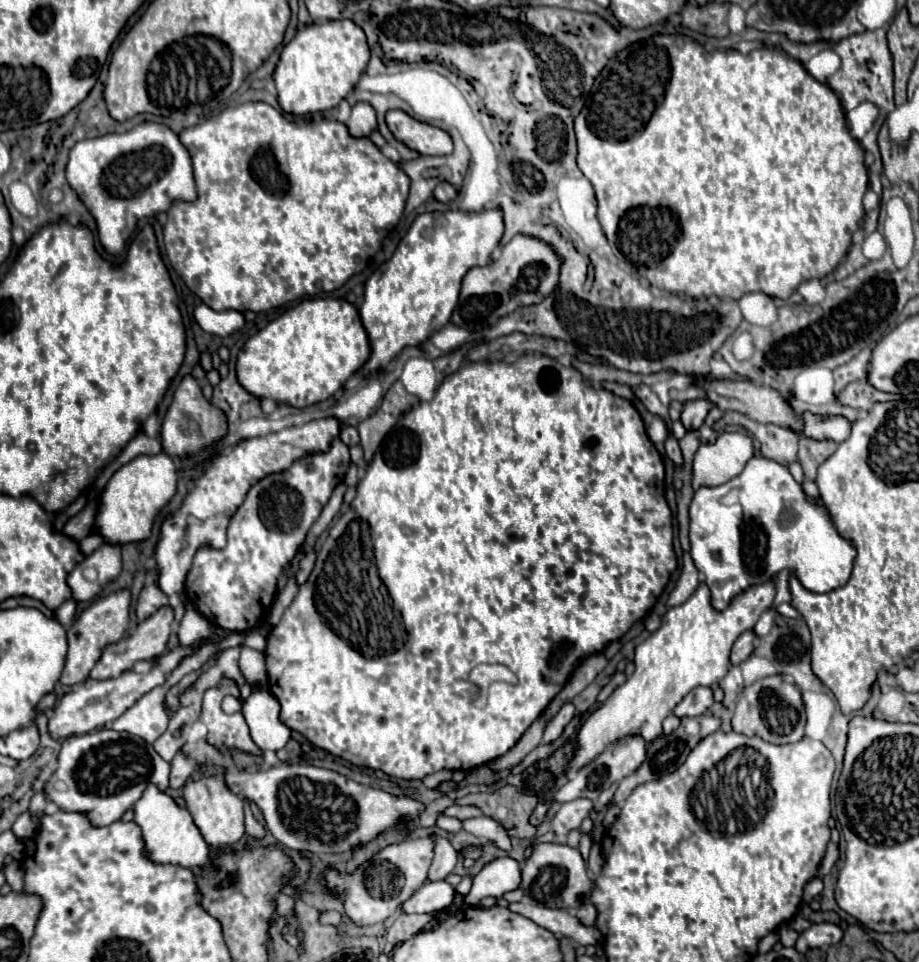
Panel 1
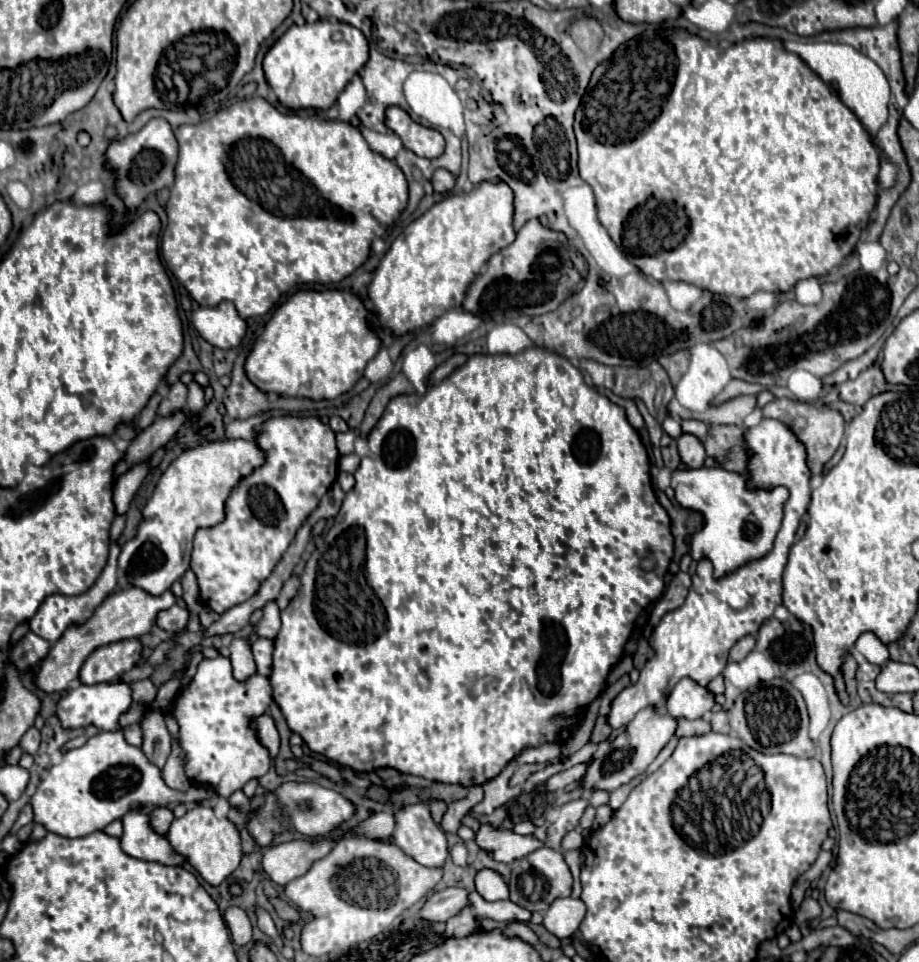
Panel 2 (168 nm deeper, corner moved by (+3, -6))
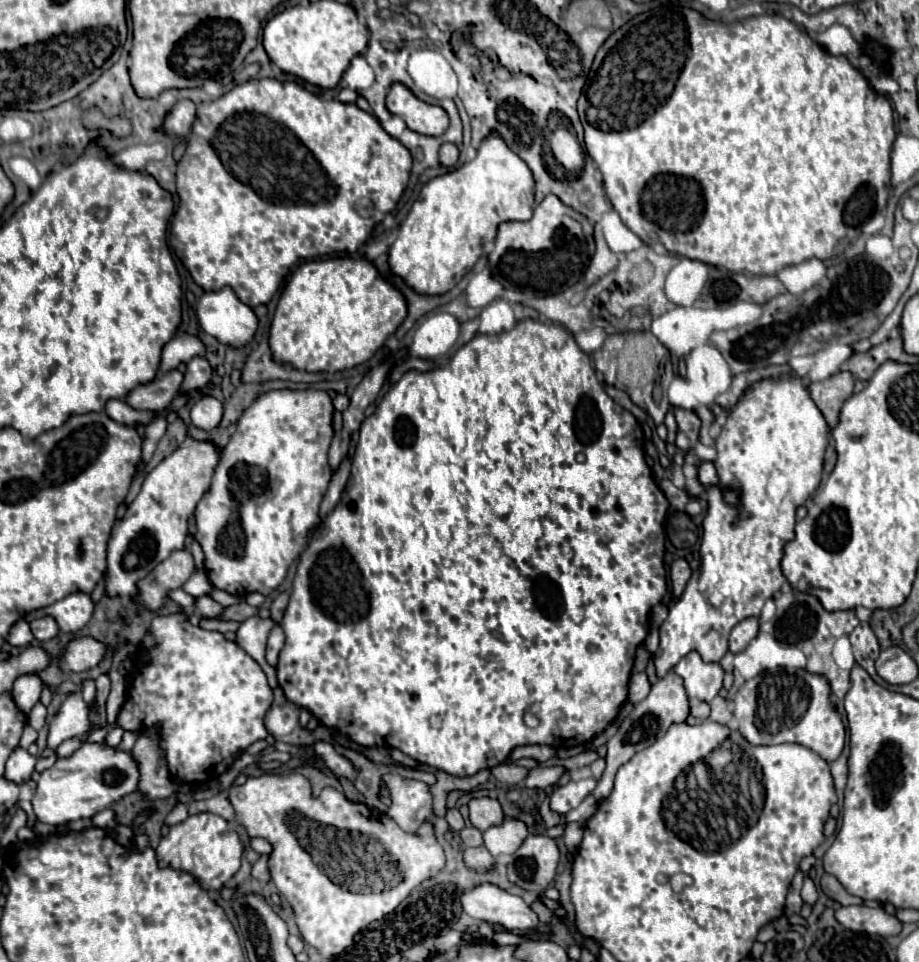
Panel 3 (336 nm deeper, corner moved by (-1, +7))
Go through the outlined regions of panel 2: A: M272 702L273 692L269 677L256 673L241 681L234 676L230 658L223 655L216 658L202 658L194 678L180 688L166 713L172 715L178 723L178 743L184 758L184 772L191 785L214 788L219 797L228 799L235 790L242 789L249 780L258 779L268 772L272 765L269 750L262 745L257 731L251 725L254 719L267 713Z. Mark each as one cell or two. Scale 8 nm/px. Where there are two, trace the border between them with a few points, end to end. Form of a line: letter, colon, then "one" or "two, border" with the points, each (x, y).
A: one

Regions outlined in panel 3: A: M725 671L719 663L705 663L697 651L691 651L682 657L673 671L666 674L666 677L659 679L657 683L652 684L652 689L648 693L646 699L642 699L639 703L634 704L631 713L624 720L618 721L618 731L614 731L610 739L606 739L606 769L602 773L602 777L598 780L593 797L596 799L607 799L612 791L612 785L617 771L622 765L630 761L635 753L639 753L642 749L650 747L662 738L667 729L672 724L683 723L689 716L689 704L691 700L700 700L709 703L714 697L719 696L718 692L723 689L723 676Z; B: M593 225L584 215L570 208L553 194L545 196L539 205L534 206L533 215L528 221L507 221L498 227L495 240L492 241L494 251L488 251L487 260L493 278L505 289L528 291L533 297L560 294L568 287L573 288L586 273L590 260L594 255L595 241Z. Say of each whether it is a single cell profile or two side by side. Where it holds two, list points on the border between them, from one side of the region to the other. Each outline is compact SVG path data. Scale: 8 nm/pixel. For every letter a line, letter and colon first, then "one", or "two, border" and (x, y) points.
A: two, border (672, 671), (681, 679), (683, 689), (689, 701)
B: one

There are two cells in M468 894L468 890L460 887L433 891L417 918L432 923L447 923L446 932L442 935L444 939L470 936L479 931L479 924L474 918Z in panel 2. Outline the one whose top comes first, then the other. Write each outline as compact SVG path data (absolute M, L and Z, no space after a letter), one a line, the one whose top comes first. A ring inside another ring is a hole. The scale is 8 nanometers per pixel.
M460 887L433 891L419 911L417 918L427 922L446 924L449 918L461 914L461 911L464 911L466 907L472 908L468 894L468 890Z
M466 907L461 914L447 920L446 932L443 932L442 938L465 938L474 932L479 931L479 924L474 918L471 907Z

